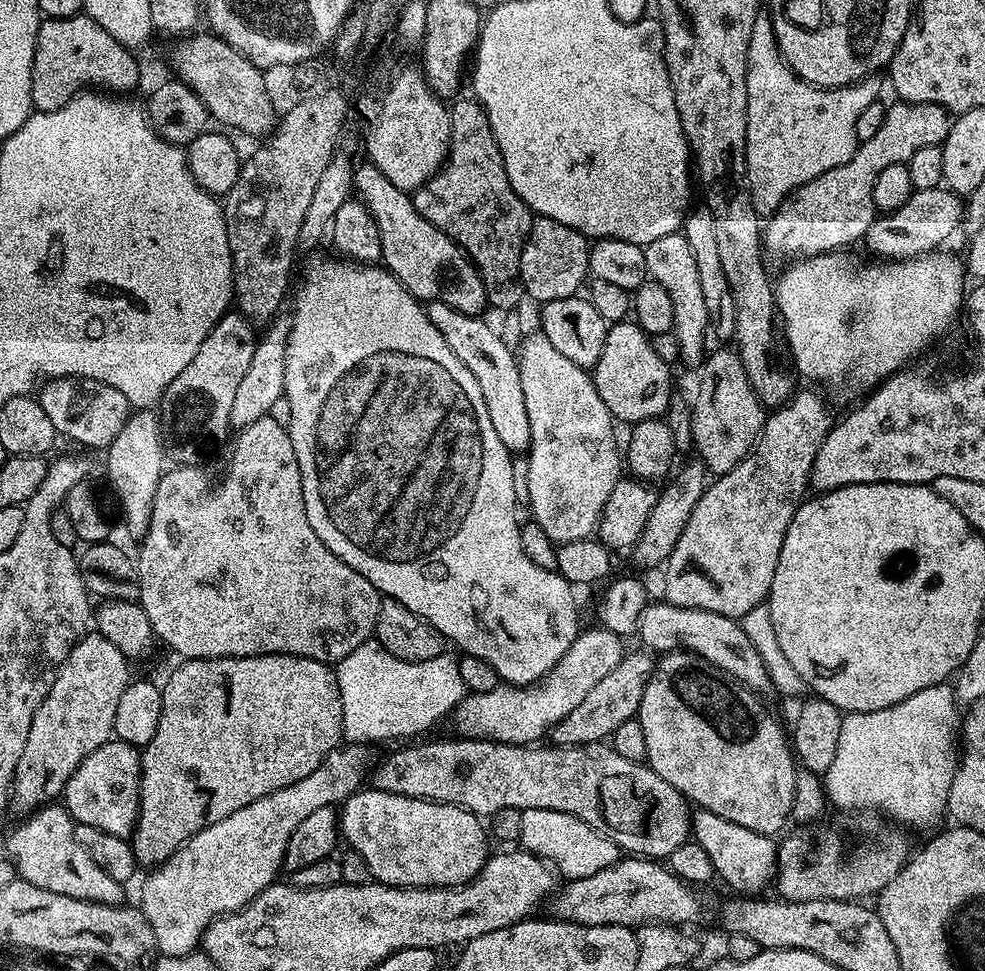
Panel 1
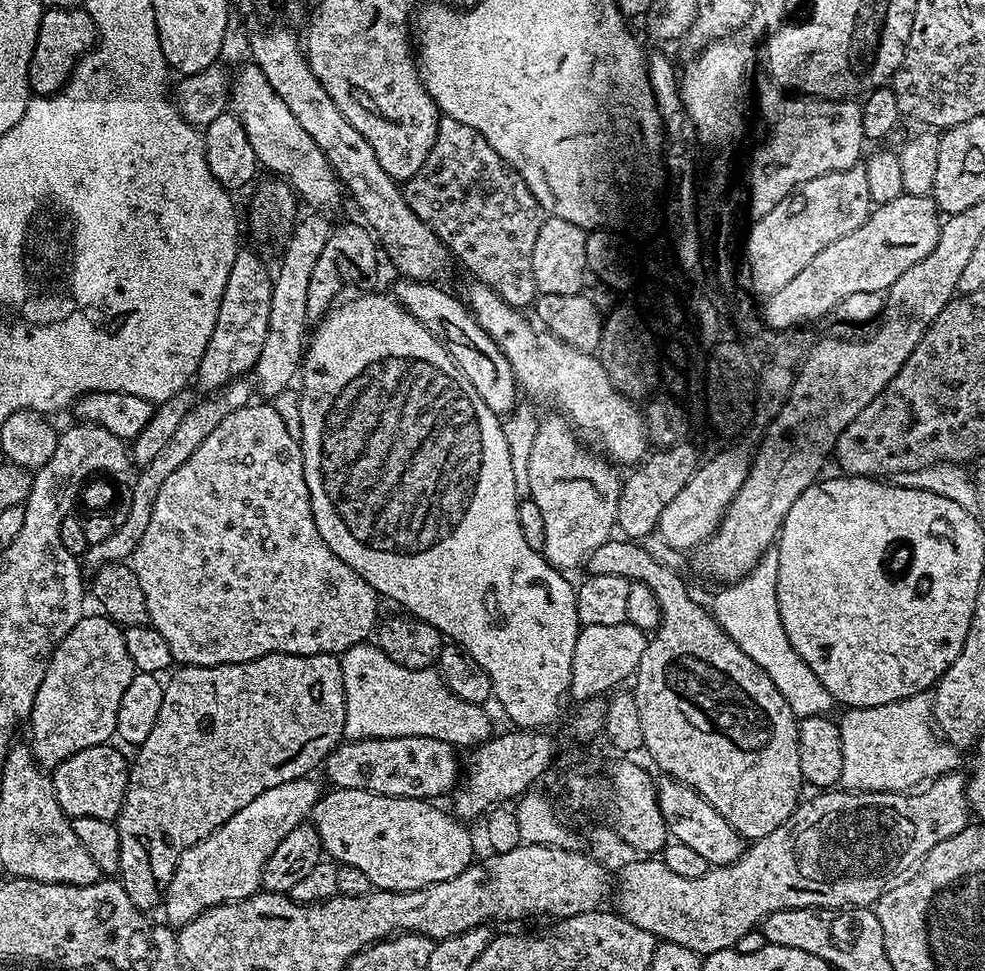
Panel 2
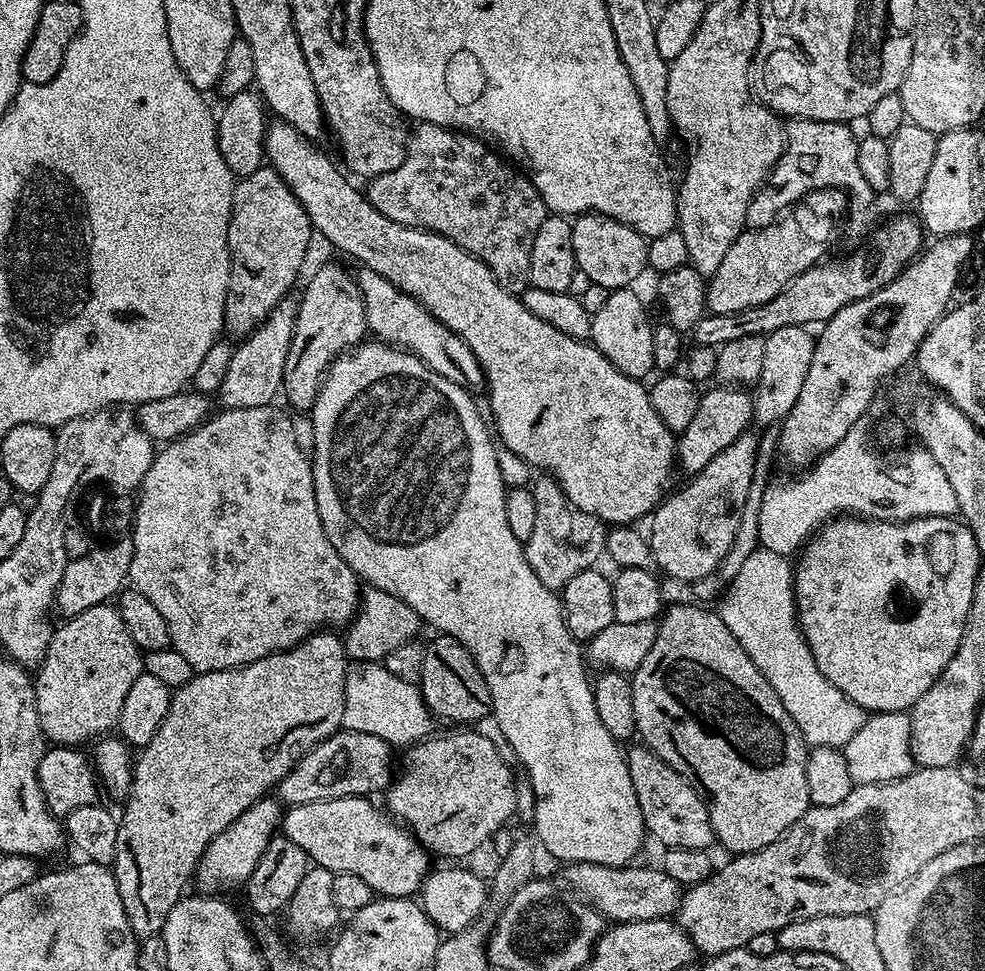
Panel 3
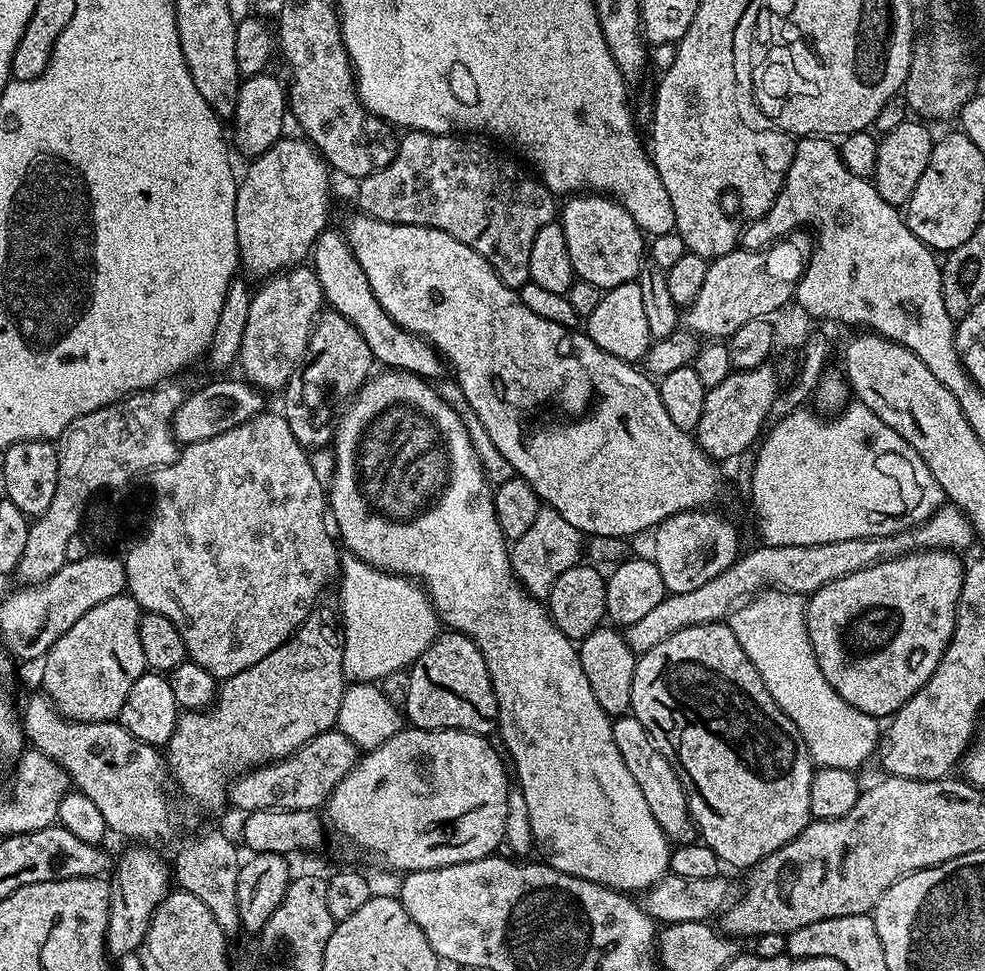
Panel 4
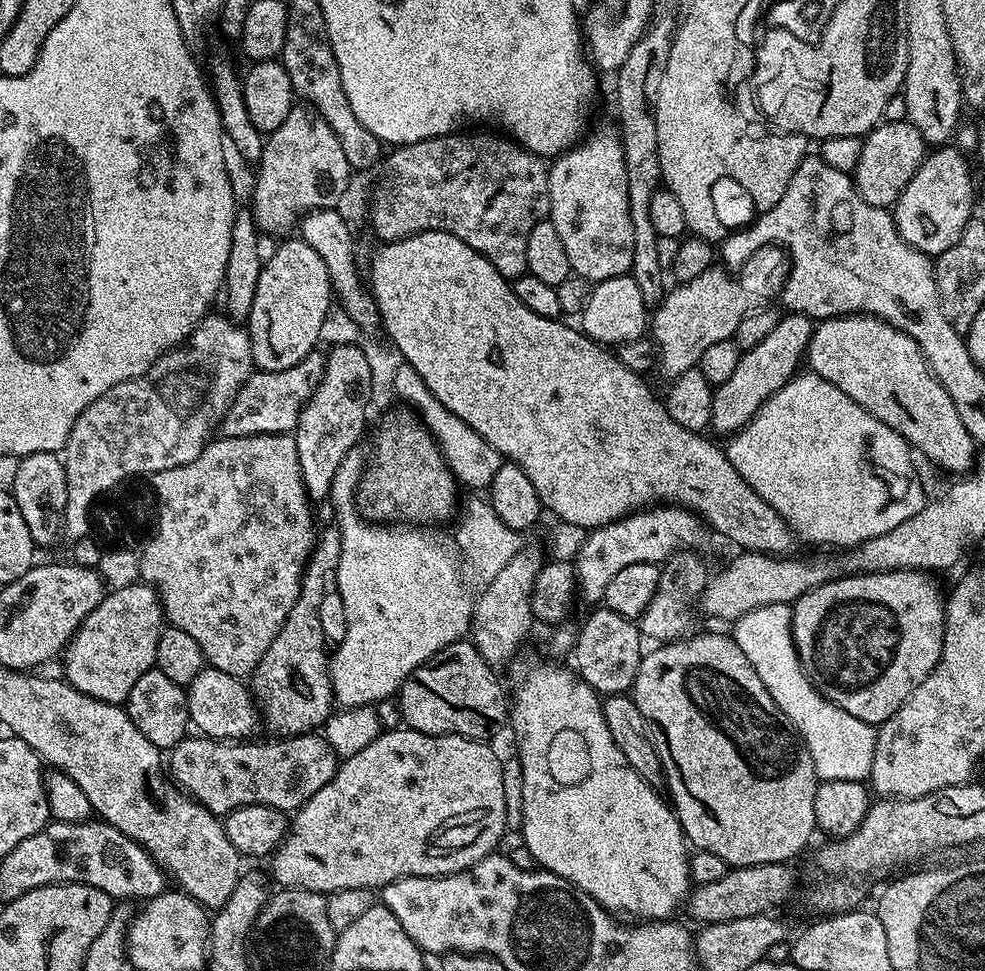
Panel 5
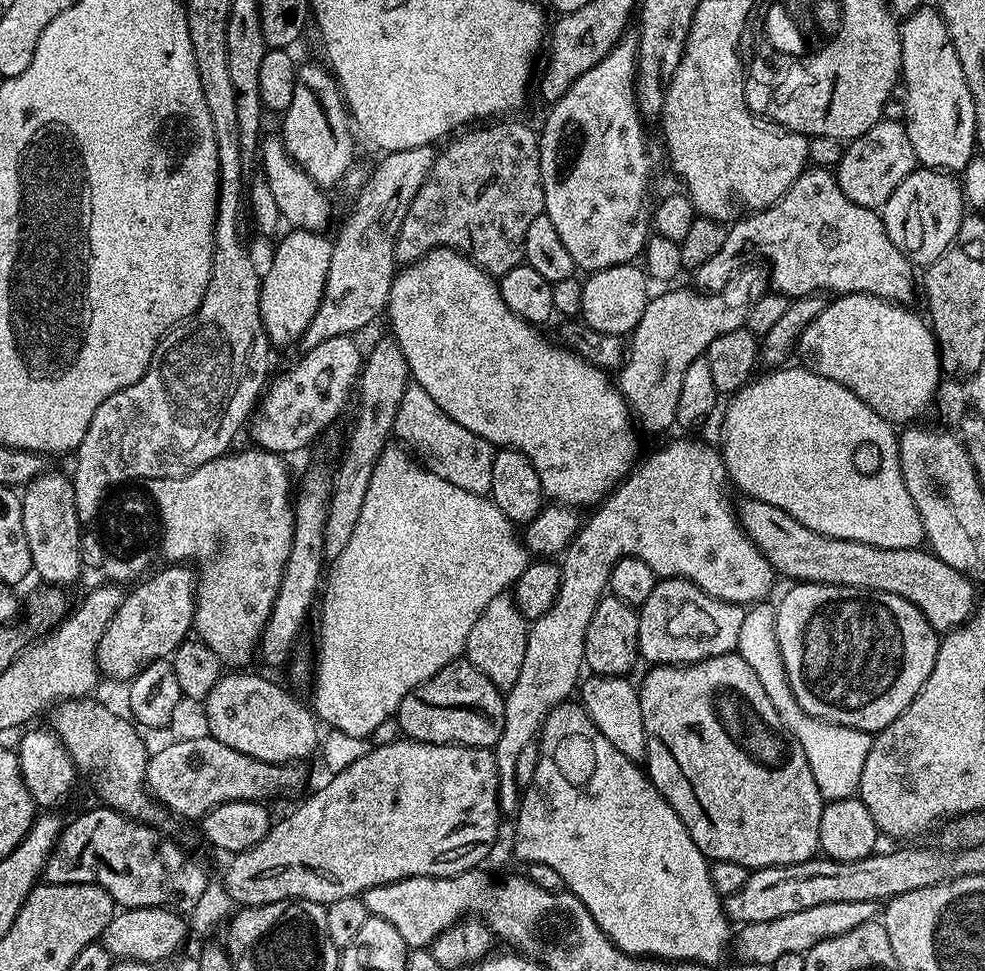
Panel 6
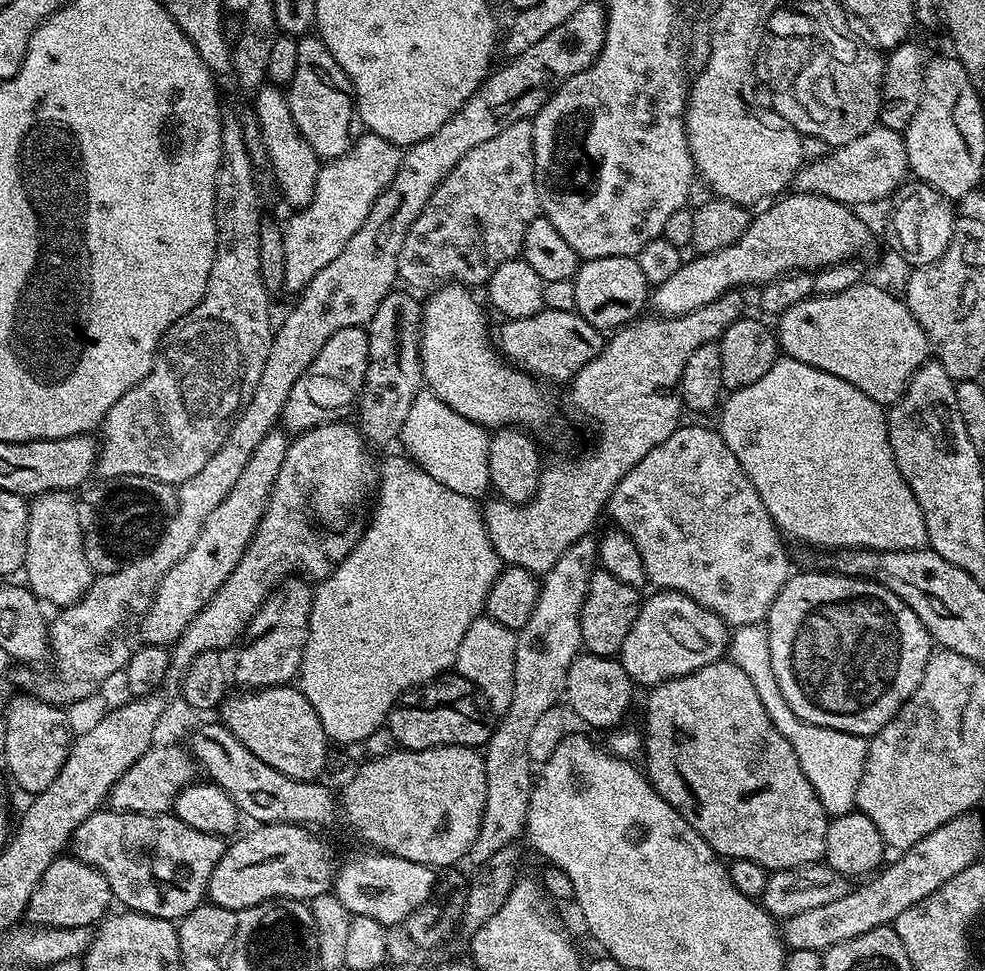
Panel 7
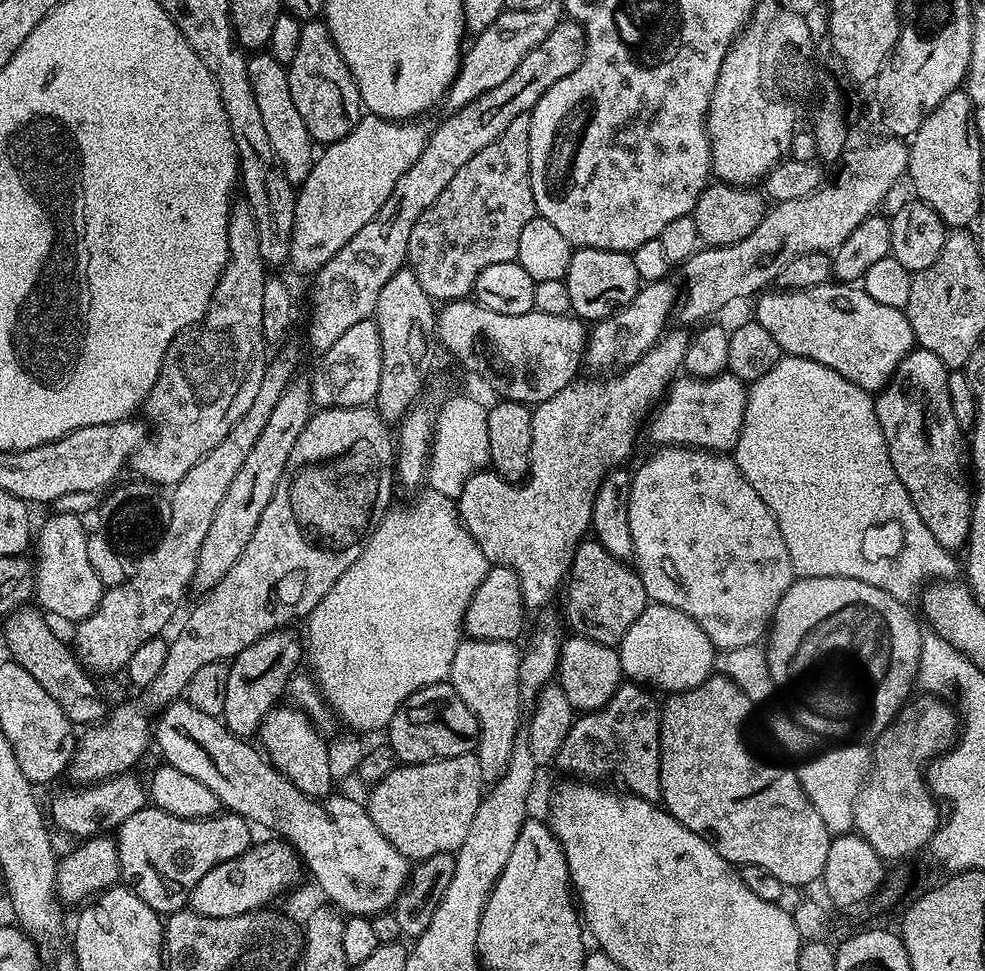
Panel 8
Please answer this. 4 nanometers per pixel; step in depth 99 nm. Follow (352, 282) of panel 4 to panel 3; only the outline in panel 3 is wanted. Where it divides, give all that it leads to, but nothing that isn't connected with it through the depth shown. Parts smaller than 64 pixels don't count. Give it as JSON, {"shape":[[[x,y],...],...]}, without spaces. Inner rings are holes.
{"shape":[[[361,267],[355,273],[354,279],[357,287],[360,288],[362,302],[366,310],[366,322],[368,332],[377,341],[391,344],[405,352],[413,352],[416,357],[430,370],[442,374],[442,378],[450,378],[450,382],[462,384],[469,390],[483,389],[486,384],[486,377],[483,368],[480,367],[478,358],[442,322],[438,322],[414,298],[407,296],[398,290],[392,282],[382,278],[382,274],[374,274],[374,270]]]}

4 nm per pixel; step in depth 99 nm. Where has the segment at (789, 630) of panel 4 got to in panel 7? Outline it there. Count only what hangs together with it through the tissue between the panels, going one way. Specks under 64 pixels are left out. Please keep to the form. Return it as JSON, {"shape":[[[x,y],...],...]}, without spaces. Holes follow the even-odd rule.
{"shape":[[[747,624],[742,628],[735,629],[728,641],[727,655],[733,664],[737,664],[746,673],[746,678],[750,678],[754,690],[758,690],[758,698],[762,698],[762,706],[766,706],[766,714],[770,714],[770,722],[774,722],[774,726],[778,726],[778,734],[782,734],[782,738],[786,738],[786,742],[790,742],[790,746],[794,746],[794,754],[798,754],[798,766],[802,766],[802,774],[806,774],[810,786],[814,786],[814,794],[818,794],[818,802],[822,802],[829,817],[841,816],[853,811],[858,794],[858,782],[862,782],[862,770],[866,766],[868,740],[862,736],[837,734],[826,726],[814,726],[810,722],[798,718],[798,714],[794,714],[794,710],[790,710],[790,702],[786,702],[786,698],[782,698],[778,678],[774,678],[774,666],[770,664],[770,642],[767,635],[756,636],[756,631],[758,628],[754,624]]]}

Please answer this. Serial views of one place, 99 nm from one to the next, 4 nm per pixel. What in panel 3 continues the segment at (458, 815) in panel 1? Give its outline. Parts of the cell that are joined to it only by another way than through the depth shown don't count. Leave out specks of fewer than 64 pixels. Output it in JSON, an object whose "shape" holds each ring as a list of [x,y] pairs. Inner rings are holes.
{"shape":[[[347,796],[293,804],[283,813],[282,835],[302,846],[315,867],[358,874],[377,897],[415,897],[430,871],[430,853],[403,824],[380,813],[372,802],[362,796]]]}

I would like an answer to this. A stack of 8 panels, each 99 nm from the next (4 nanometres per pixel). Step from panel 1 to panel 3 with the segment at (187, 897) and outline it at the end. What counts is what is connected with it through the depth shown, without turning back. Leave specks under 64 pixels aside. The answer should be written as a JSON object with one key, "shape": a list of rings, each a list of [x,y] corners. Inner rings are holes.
{"shape":[[[265,798],[250,806],[229,828],[208,843],[194,873],[194,884],[200,887],[197,889],[201,893],[224,894],[227,888],[247,885],[250,874],[254,874],[254,866],[258,866],[258,858],[262,858],[266,846],[282,824],[281,805],[273,800]]]}

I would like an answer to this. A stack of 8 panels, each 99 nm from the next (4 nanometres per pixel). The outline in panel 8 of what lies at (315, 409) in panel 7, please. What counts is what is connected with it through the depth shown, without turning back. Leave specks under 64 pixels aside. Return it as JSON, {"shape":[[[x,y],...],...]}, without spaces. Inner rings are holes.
{"shape":[[[375,319],[363,320],[350,326],[330,350],[319,357],[320,365],[312,374],[313,405],[320,408],[362,408],[376,399],[378,382],[382,379],[382,338],[378,338]]]}

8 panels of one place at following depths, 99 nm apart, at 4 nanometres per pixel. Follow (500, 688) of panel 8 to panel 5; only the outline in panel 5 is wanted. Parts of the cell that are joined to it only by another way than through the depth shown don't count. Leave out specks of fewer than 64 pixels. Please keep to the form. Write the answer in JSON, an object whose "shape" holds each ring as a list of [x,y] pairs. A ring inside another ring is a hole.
{"shape":[[[521,547],[520,552],[514,554],[510,562],[506,562],[502,574],[498,574],[498,578],[494,578],[494,582],[490,582],[490,586],[486,586],[484,593],[476,599],[470,639],[491,668],[503,669],[503,664],[511,665],[517,659],[516,651],[519,650],[520,643],[527,638],[532,624],[534,625],[532,591],[545,563],[546,556],[538,549]]]}

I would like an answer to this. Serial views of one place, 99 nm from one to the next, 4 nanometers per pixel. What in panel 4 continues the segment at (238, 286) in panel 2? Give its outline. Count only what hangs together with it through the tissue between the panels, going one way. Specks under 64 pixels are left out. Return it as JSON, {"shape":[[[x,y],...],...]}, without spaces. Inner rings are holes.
{"shape":[[[280,139],[274,146],[270,146],[270,150],[255,157],[244,176],[242,172],[236,185],[234,222],[240,247],[240,263],[243,271],[253,272],[259,278],[274,276],[285,268],[303,265],[311,257],[316,240],[329,227],[328,191],[332,188],[328,181],[330,169],[324,163],[324,157],[307,139],[288,139]]]}

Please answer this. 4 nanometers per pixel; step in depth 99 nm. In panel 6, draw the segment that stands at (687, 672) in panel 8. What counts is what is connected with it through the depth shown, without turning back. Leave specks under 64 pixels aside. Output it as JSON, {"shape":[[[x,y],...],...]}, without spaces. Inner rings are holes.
{"shape":[[[677,576],[657,579],[650,598],[638,608],[639,659],[649,660],[647,663],[652,666],[682,665],[726,654],[736,647],[744,614],[741,605],[714,598],[694,582]]]}

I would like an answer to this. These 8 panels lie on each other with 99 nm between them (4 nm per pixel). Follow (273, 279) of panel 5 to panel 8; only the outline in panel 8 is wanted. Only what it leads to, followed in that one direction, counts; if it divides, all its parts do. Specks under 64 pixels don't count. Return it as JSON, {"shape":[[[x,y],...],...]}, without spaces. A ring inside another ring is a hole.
{"shape":[[[371,114],[361,115],[359,122],[338,142],[327,145],[324,152],[315,157],[310,174],[299,185],[296,194],[296,209],[294,210],[294,230],[290,242],[290,268],[296,272],[315,274],[320,267],[390,198],[394,186],[398,186],[398,178],[418,162],[418,154],[426,146],[430,135],[429,125],[424,122],[405,122],[402,120],[387,120]]]}

